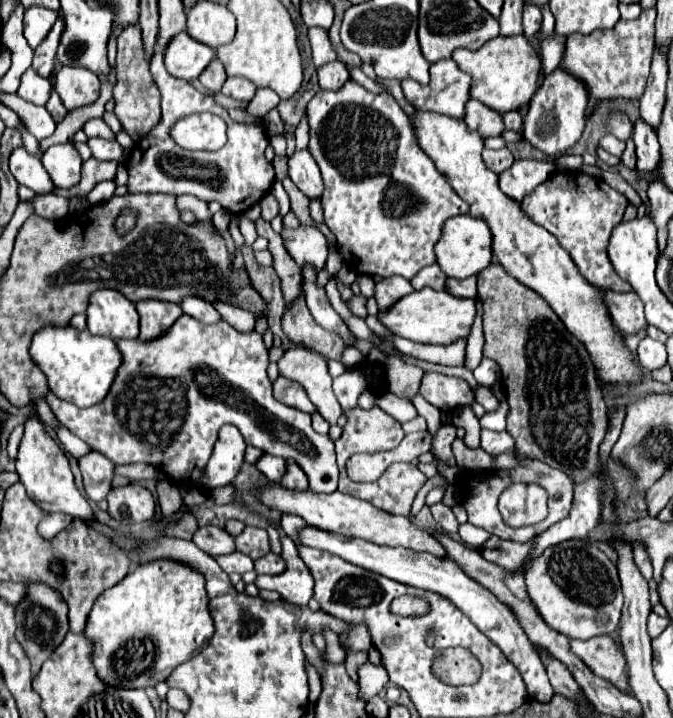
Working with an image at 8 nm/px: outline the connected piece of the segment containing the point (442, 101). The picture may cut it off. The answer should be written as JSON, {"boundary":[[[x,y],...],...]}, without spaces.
{"boundary":[[[453,60],[431,64],[431,82],[427,86],[415,80],[401,82],[405,98],[417,110],[439,112],[453,118],[465,116],[465,104],[471,98],[471,76],[463,72]]]}

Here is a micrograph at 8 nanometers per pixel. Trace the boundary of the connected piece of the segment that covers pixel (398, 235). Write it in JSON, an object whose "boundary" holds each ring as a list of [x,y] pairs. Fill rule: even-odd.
{"boundary":[[[349,80],[341,90],[337,92],[317,92],[315,98],[307,104],[307,120],[309,120],[309,152],[311,156],[315,158],[319,170],[321,170],[321,176],[323,176],[323,182],[325,182],[325,192],[321,196],[321,204],[323,204],[323,212],[325,212],[325,224],[329,226],[329,230],[335,234],[337,238],[337,252],[341,254],[345,266],[349,270],[353,270],[355,274],[363,274],[363,276],[403,276],[407,280],[411,280],[421,268],[429,266],[435,262],[435,252],[433,252],[433,246],[437,244],[437,240],[441,238],[441,230],[443,230],[443,224],[445,220],[453,218],[453,216],[459,216],[459,214],[467,214],[469,208],[467,204],[459,198],[459,194],[447,184],[447,178],[435,168],[433,160],[419,148],[417,144],[417,138],[411,130],[411,120],[409,116],[401,110],[401,106],[397,104],[397,100],[391,96],[391,94],[373,94],[369,92],[367,88],[363,88],[361,84],[357,84],[355,80]],[[405,192],[413,194],[415,196],[415,202],[413,206],[407,206],[407,208],[401,208],[399,206],[399,200],[405,196]]]}

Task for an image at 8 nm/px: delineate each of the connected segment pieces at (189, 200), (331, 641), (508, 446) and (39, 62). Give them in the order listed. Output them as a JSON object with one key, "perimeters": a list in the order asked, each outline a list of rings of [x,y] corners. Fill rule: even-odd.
{"perimeters":[[[[179,196],[177,198],[177,206],[179,206],[179,210],[191,210],[195,216],[197,216],[197,220],[201,220],[201,222],[207,222],[207,220],[211,220],[211,212],[209,212],[209,208],[207,208],[207,202],[203,202],[203,200],[199,200],[199,198],[193,198],[193,196]]],[[[325,630],[323,636],[325,636],[327,644],[329,644],[327,654],[325,654],[325,660],[327,660],[329,664],[343,664],[343,662],[345,662],[345,648],[341,646],[339,636],[337,636],[335,632],[331,632],[331,630]]],[[[482,429],[480,446],[491,456],[497,457],[511,451],[515,446],[515,440],[506,430],[494,432]]],[[[59,10],[59,18],[57,18],[55,26],[51,28],[49,36],[35,48],[35,56],[33,56],[33,70],[43,78],[49,78],[49,74],[53,72],[55,54],[57,54],[57,46],[59,46],[63,30],[65,30],[65,20]]]]}

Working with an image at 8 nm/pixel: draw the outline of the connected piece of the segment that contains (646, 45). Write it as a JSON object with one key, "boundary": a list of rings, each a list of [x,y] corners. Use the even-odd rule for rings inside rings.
{"boundary":[[[643,10],[637,20],[619,20],[611,30],[597,30],[593,34],[569,34],[565,40],[565,52],[561,68],[587,84],[589,104],[587,118],[593,108],[603,100],[627,98],[639,100],[647,84],[651,58],[653,58],[653,34],[655,34],[655,10]]]}

